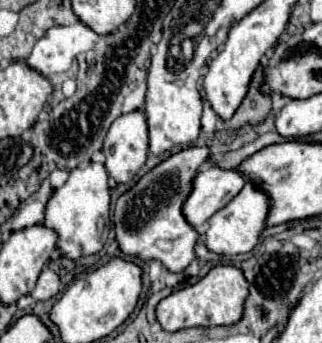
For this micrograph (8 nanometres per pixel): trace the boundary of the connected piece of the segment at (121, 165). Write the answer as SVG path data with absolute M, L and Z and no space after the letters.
M135 110L119 116L103 140L105 170L115 184L129 182L145 164L149 152L149 134L145 130L145 114Z

